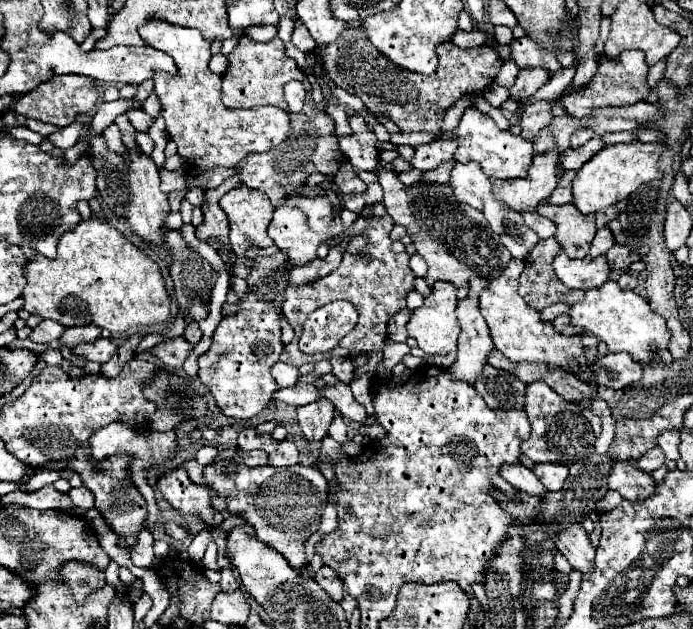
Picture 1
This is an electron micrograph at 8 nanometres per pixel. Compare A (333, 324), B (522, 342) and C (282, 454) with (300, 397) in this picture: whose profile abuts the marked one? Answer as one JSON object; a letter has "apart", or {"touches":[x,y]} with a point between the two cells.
{"A":"apart","B":"apart","C":"apart"}

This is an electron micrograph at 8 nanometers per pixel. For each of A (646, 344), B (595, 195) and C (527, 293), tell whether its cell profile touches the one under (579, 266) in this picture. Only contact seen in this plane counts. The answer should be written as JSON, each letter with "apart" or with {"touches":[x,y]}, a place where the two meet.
{"A":{"touches":[597,287]},"B":"apart","C":{"touches":[568,286]}}

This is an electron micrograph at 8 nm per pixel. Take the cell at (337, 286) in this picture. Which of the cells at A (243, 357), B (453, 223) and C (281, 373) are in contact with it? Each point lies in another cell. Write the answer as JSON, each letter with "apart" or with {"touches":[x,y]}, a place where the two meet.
{"A":{"touches":[283,299]},"B":{"touches":[387,213]},"C":{"touches":[288,363]}}

